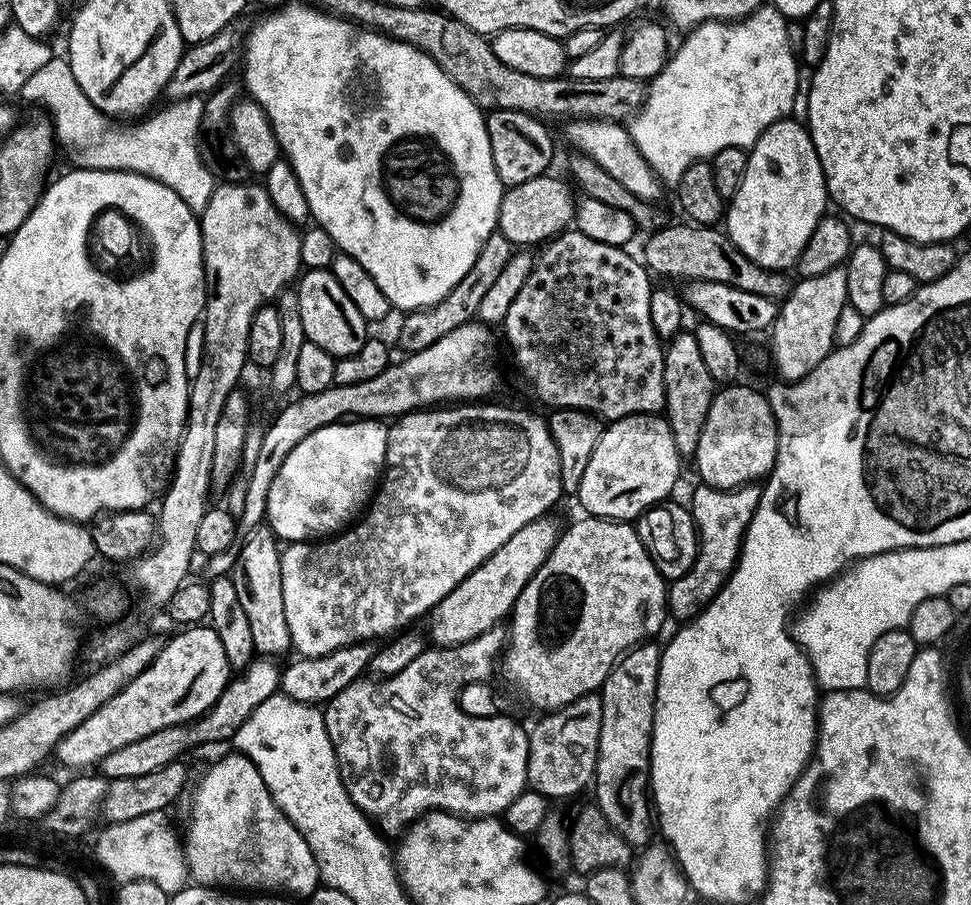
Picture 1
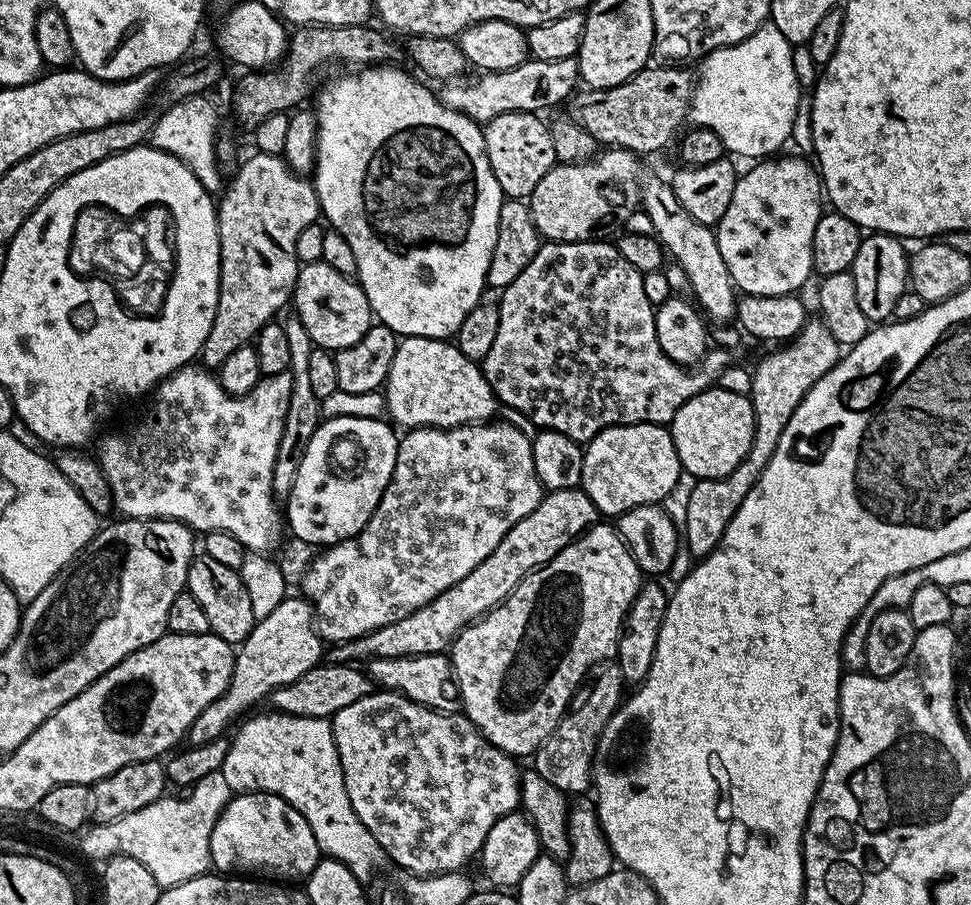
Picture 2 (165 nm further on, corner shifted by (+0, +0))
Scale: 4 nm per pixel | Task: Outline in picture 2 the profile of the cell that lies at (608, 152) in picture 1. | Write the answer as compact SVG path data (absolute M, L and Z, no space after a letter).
M652 176L643 181L640 190L640 204L643 211L650 216L653 223L654 235L660 241L663 251L672 255L671 259L678 264L682 270L686 272L691 287L691 295L709 317L713 316L716 322L728 322L736 315L736 302L738 299L738 289L732 282L732 275L726 266L726 262L722 258L722 250L718 250L718 242L716 241L716 233L709 225L698 222L694 218L690 218L690 214L686 214L686 210L682 206L682 202L678 202L675 187L671 183L668 184L658 177Z

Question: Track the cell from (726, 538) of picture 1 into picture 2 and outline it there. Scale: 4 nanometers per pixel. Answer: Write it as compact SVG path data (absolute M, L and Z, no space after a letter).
M819 318L809 319L797 336L777 348L780 348L777 352L762 357L760 365L752 372L750 399L756 429L754 442L746 458L728 476L697 480L691 491L682 534L693 557L703 558L716 549L722 534L726 534L726 526L730 526L730 518L734 518L746 494L750 494L750 490L759 482L762 470L766 470L766 462L770 462L778 446L778 438L782 438L782 430L786 430L786 422L790 422L794 410L798 410L802 398L812 389L814 382L818 382L833 366L839 364L842 355L841 344Z

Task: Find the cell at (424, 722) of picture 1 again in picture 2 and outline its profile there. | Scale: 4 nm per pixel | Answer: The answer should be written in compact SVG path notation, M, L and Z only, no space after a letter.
M374 690L366 698L358 698L351 706L338 710L330 718L334 742L337 744L338 758L341 759L342 774L345 778L346 793L349 794L350 804L354 808L354 814L374 834L379 842L385 857L393 860L403 871L418 876L441 876L444 872L458 872L465 866L468 859L475 857L480 847L486 842L486 834L490 834L490 826L498 822L506 814L517 811L520 808L520 773L516 768L517 761L505 754L501 748L495 748L489 740L484 737L467 716L463 714L445 714L432 708L416 704L412 700L400 694L398 691Z

